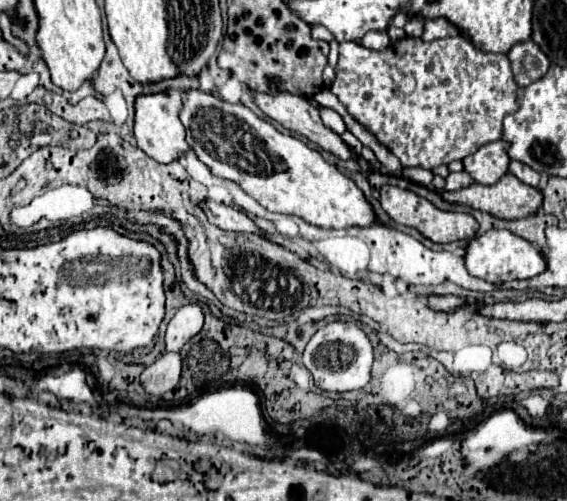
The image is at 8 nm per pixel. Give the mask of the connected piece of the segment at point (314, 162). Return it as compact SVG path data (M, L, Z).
M185 91L183 93L183 113L181 121L187 129L187 143L193 147L197 157L211 169L213 175L221 179L235 181L241 189L251 195L259 205L267 211L297 215L315 227L325 229L347 229L347 227L371 227L377 223L377 215L371 203L365 199L361 189L343 173L337 171L335 165L329 165L317 151L307 147L293 135L285 135L277 131L271 123L259 119L251 109L237 103L223 103L213 93Z

